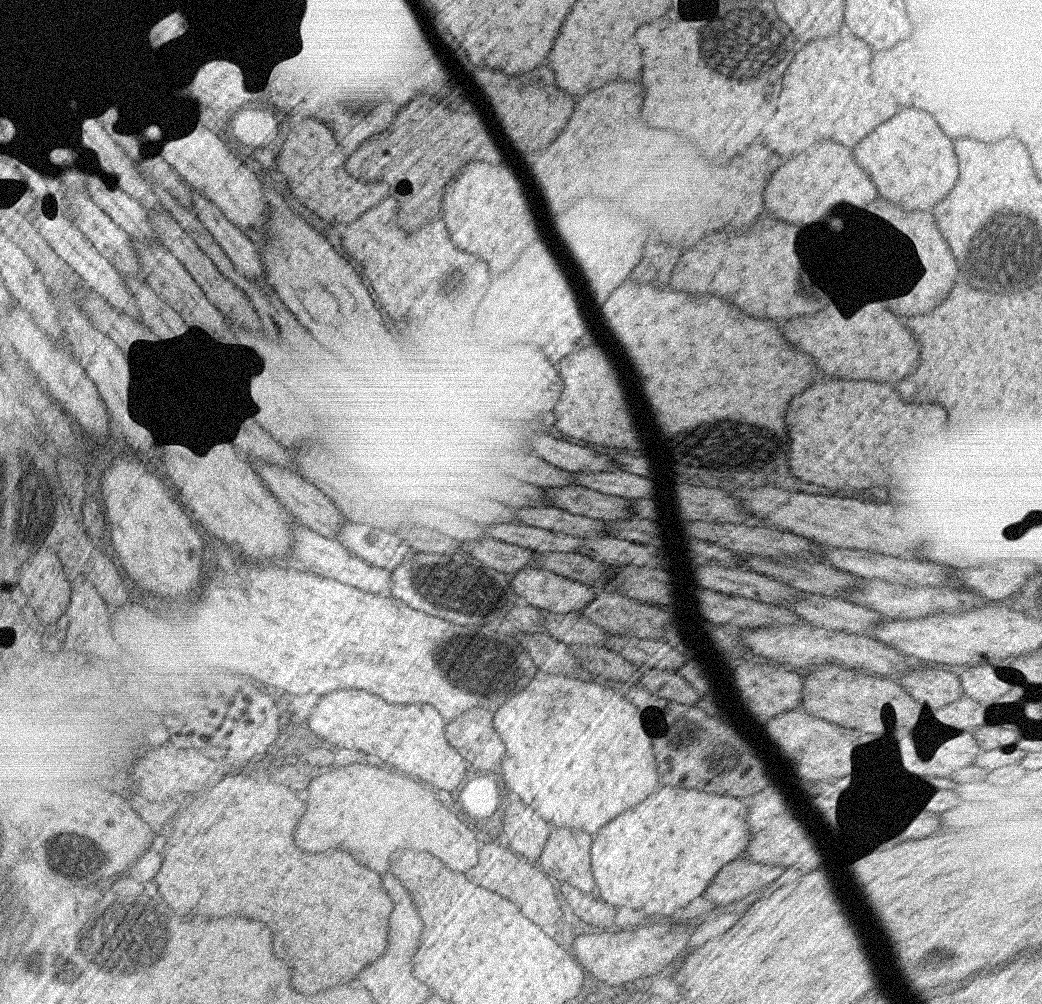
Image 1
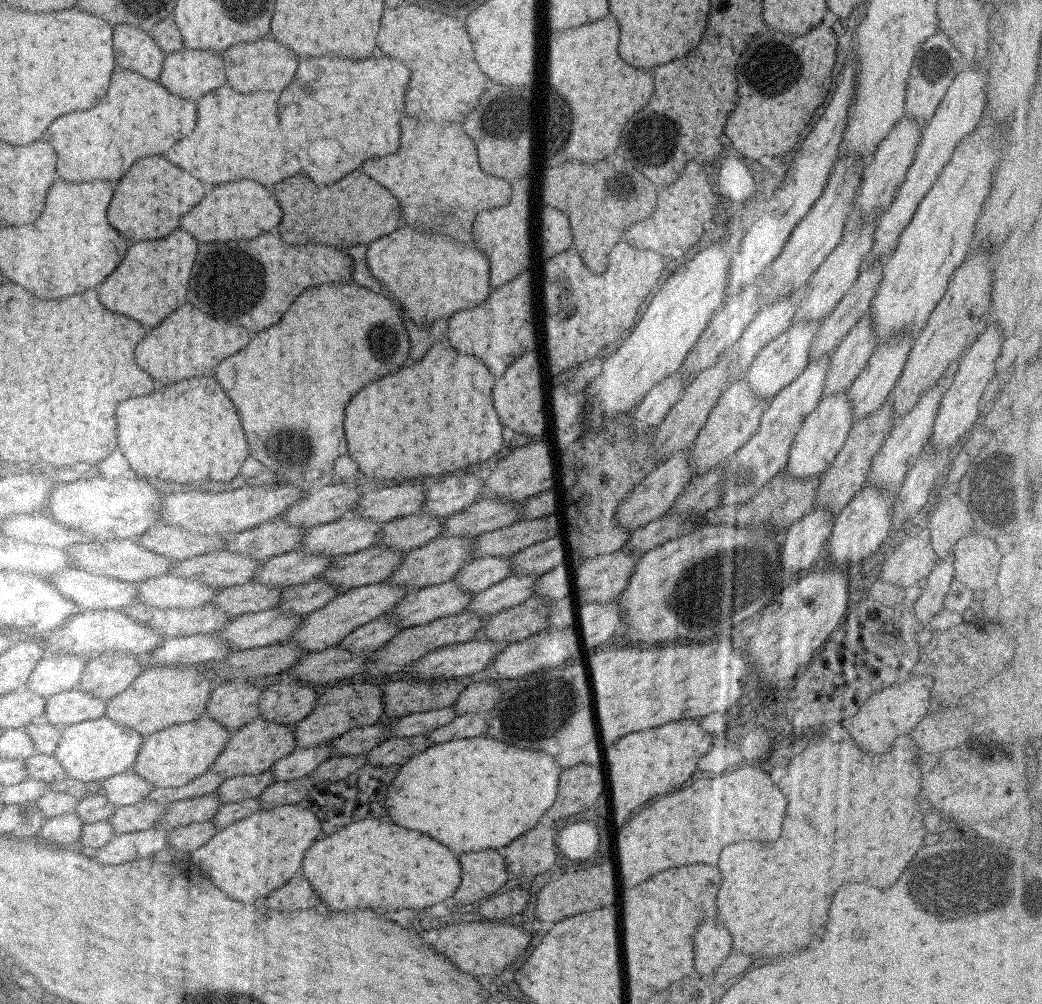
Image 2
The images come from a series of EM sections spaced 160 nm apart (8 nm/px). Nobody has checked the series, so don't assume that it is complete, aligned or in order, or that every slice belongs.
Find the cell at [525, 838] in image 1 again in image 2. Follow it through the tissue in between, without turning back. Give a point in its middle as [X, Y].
[533, 852]

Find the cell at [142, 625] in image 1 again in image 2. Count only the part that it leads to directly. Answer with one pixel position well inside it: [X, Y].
[913, 560]

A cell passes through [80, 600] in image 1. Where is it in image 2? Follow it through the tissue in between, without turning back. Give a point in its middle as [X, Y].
[950, 521]

